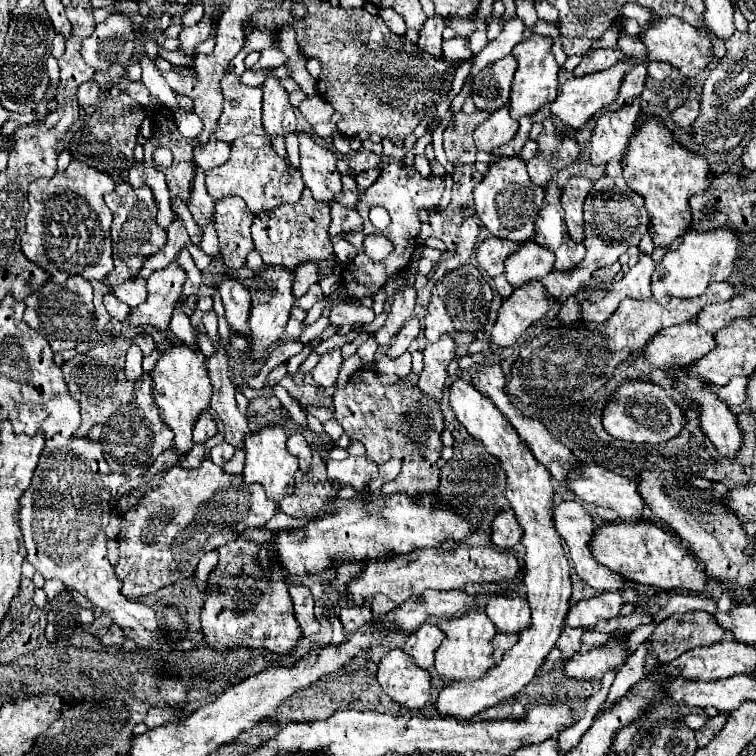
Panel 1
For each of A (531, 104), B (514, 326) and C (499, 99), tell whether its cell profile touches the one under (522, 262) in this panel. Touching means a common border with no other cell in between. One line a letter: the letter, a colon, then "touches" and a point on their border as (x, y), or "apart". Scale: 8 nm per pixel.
A: apart
B: touches (527, 282)
C: apart

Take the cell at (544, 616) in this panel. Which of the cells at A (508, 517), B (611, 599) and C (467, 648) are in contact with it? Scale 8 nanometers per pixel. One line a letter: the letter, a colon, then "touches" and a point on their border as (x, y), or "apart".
A: touches (518, 522)
B: touches (567, 613)
C: touches (476, 678)

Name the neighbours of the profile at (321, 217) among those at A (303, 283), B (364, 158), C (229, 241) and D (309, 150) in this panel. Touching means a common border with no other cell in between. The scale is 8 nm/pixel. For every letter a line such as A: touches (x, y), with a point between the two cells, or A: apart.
A: touches (302, 263)
B: apart
C: touches (251, 234)
D: touches (314, 197)

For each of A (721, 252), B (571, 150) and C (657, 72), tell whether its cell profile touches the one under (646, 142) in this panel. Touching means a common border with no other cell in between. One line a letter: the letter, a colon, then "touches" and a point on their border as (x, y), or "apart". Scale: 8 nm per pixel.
A: touches (676, 238)
B: apart
C: apart

